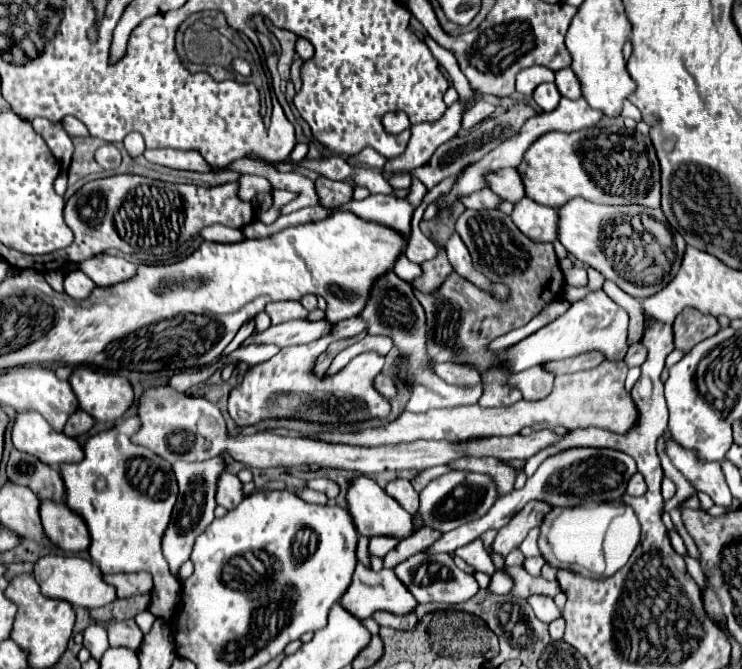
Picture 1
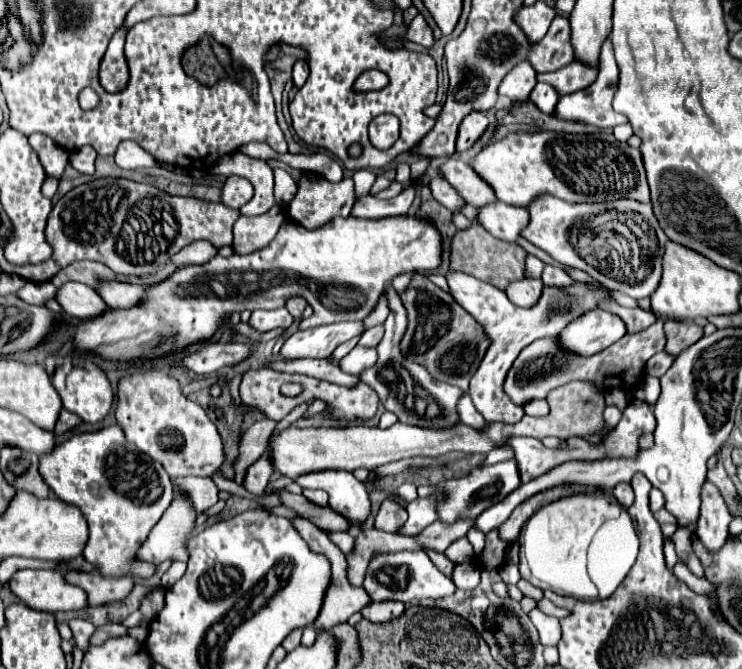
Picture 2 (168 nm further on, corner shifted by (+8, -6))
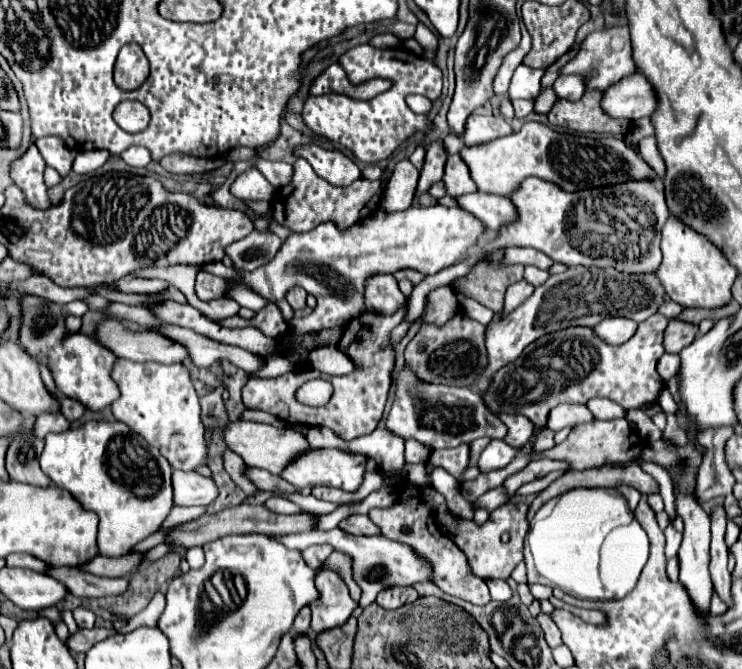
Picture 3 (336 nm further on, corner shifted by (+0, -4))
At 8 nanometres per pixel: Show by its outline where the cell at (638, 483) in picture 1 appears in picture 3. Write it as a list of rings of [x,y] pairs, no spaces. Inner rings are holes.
[[[620,486],[620,488],[616,488],[616,490],[628,500],[628,506],[634,510],[636,504],[638,504],[638,500],[640,500],[640,492],[638,492],[636,488],[632,488],[632,486]]]

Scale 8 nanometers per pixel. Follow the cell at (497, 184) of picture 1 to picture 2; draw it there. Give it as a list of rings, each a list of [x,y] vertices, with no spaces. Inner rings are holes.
[[[450,158],[448,162],[444,162],[440,166],[442,176],[460,192],[460,196],[472,204],[472,206],[488,206],[492,202],[498,202],[496,194],[492,194],[492,188],[488,186],[488,182],[484,182],[470,164],[464,164],[456,158]]]

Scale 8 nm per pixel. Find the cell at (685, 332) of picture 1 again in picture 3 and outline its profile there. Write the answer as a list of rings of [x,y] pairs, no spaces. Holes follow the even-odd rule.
[[[670,320],[668,328],[664,330],[664,348],[666,352],[678,354],[682,348],[694,342],[698,334],[698,326],[682,322],[682,320]]]

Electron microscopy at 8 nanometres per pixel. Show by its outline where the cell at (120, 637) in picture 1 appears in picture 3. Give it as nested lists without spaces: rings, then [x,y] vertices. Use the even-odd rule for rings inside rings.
[[[92,628],[92,630],[78,630],[74,634],[70,634],[70,638],[66,640],[66,646],[74,652],[88,652],[92,648],[92,644],[104,640],[106,636],[114,634],[114,630],[106,630],[106,628]]]

